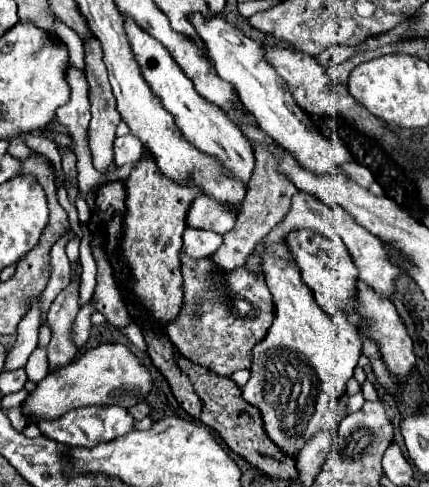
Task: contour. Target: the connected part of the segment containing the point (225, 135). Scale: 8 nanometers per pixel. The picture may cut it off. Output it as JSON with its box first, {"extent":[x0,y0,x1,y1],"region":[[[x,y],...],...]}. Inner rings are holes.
{"extent":[122,16,256,186],"region":[[[122,16],[124,32],[130,40],[130,48],[136,56],[136,62],[140,64],[144,80],[148,82],[152,92],[162,100],[168,112],[174,116],[186,140],[190,140],[190,144],[194,144],[194,148],[198,148],[200,152],[206,152],[206,156],[214,156],[220,164],[226,164],[226,168],[230,168],[230,172],[234,172],[238,180],[246,180],[248,186],[250,176],[254,174],[256,156],[252,144],[246,140],[246,136],[242,136],[242,130],[234,124],[234,120],[230,120],[230,116],[226,116],[226,112],[222,112],[222,108],[214,108],[214,104],[202,100],[202,96],[194,92],[194,86],[190,84],[188,76],[174,64],[174,60],[170,60],[170,54],[166,52],[166,48],[162,48],[162,44],[158,44],[158,40],[154,40],[150,34],[138,28],[138,24],[134,24],[130,16]]]}

